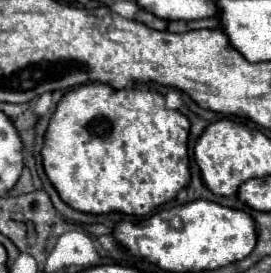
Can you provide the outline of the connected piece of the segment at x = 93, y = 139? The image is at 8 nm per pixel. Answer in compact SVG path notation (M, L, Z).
M84 84L60 98L44 134L44 148L40 152L42 166L60 198L80 212L150 216L158 206L174 200L190 182L188 130L188 118L178 110L168 110L164 96L158 92L138 88L114 90L108 84Z

